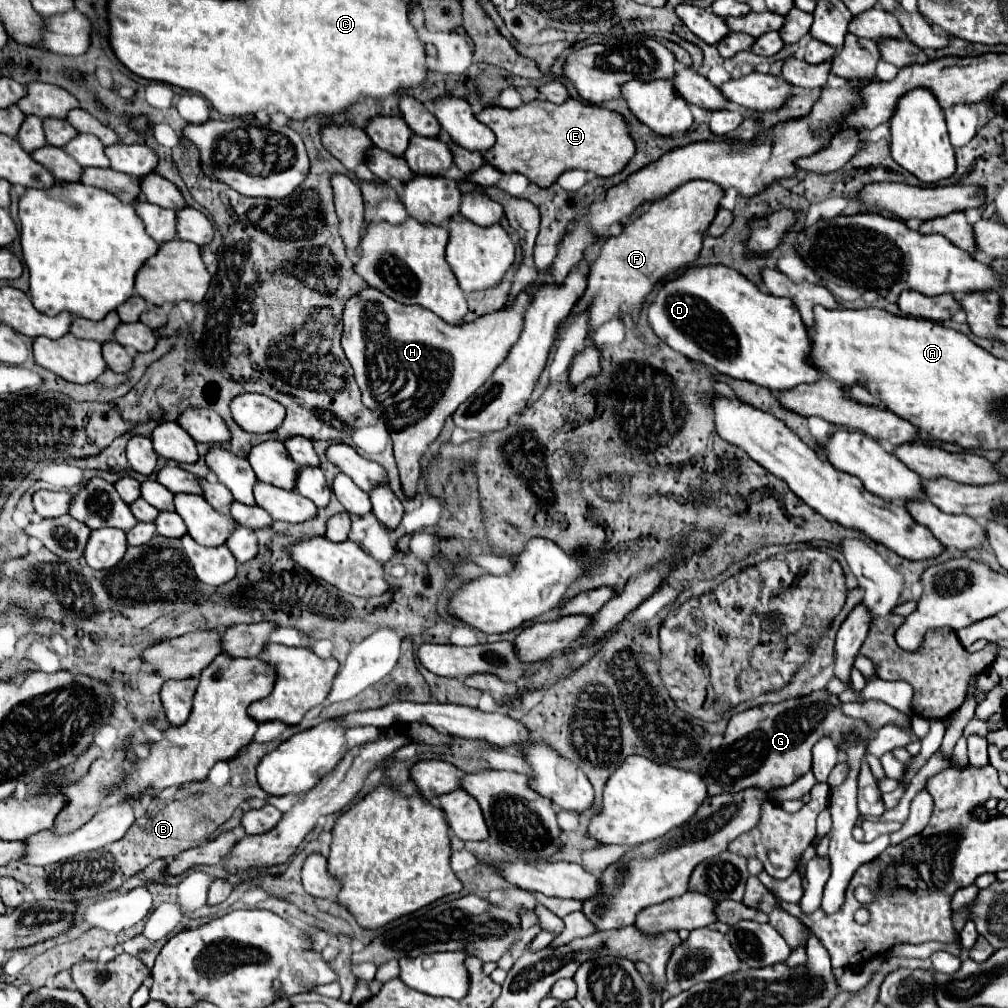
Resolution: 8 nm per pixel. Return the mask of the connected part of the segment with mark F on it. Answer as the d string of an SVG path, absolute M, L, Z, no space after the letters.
M689 181L681 187L677 187L673 193L665 195L663 199L653 201L651 205L645 207L645 211L631 219L627 225L623 225L621 233L615 237L609 237L601 245L599 257L589 265L589 275L587 275L587 289L581 297L581 301L575 303L571 315L561 323L557 331L555 345L559 343L561 333L565 331L567 323L573 319L577 311L585 311L589 315L589 341L587 345L573 355L569 371L567 371L567 383L569 387L577 387L583 383L587 377L597 377L601 375L601 351L597 349L593 341L593 333L609 319L623 319L629 317L633 323L639 321L641 307L647 299L647 295L653 291L653 287L667 277L673 271L679 271L685 265L693 265L699 257L701 243L703 243L703 233L707 231L709 223L713 221L717 209L719 209L719 199L723 197L723 191L709 181Z

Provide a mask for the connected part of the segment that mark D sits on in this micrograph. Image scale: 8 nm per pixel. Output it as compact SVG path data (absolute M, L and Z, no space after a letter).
M725 265L691 267L681 277L665 283L649 307L649 323L657 337L681 355L705 363L723 375L745 379L771 391L791 389L801 383L817 383L825 377L825 373L811 363L813 341L793 303L783 297L761 293L749 279Z

